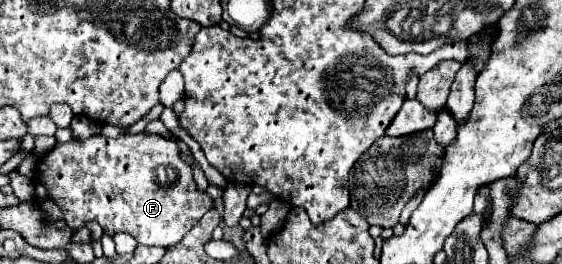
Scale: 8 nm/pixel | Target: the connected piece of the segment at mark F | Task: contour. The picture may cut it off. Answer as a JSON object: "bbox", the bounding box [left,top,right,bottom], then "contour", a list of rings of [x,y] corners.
{"bbox":[32,131,214,247],"contour":[[[146,131],[138,135],[126,133],[116,139],[94,135],[88,139],[60,143],[50,155],[44,155],[38,161],[32,183],[36,187],[36,201],[46,211],[50,221],[64,219],[72,229],[80,229],[86,221],[96,219],[104,229],[108,229],[110,235],[126,231],[140,245],[170,247],[178,243],[200,221],[200,217],[214,207],[214,199],[206,191],[198,189],[192,169],[184,163],[178,145],[162,135],[150,135]]]}

